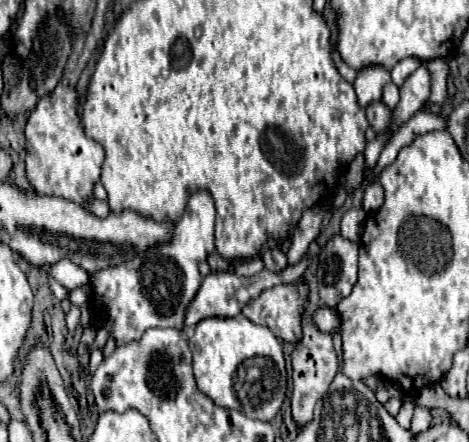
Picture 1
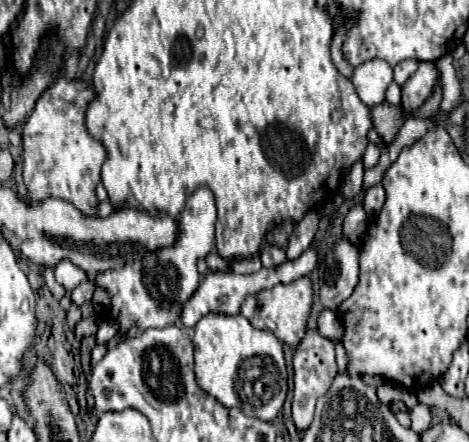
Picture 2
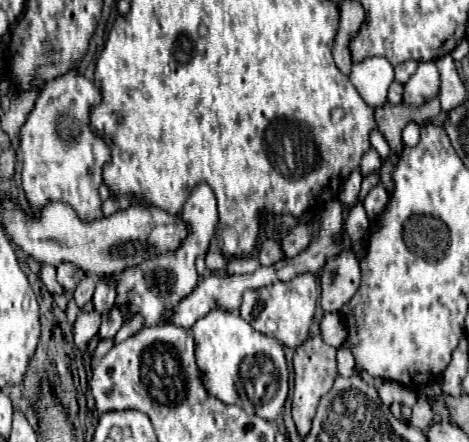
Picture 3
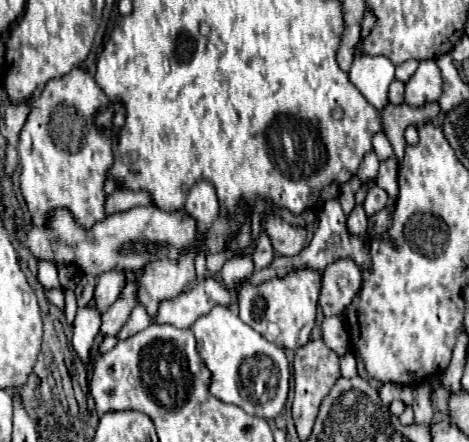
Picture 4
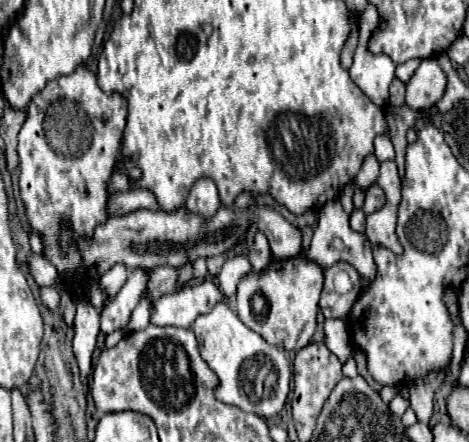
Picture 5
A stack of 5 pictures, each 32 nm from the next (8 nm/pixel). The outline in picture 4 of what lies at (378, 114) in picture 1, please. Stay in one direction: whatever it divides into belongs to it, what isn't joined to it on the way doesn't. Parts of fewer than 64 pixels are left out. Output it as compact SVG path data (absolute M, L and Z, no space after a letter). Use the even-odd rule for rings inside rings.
M436 102L436 104L420 106L420 108L412 108L412 106L408 106L408 104L398 104L398 106L388 104L388 106L384 106L384 108L380 110L382 132L384 132L386 138L390 140L398 162L402 162L404 148L406 148L404 130L406 130L410 124L414 124L414 122L428 122L428 120L432 120L432 116L438 116L438 114L440 114L438 102Z

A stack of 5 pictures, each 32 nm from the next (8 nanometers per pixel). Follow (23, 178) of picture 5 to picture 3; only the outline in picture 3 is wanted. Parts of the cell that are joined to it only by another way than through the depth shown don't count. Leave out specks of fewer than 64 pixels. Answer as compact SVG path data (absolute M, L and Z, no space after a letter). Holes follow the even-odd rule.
M66 72L50 80L40 92L20 132L20 154L24 164L22 186L34 210L50 200L60 200L68 202L82 220L102 218L98 186L102 184L102 168L110 160L110 148L88 124L90 108L98 102L100 90L78 72Z

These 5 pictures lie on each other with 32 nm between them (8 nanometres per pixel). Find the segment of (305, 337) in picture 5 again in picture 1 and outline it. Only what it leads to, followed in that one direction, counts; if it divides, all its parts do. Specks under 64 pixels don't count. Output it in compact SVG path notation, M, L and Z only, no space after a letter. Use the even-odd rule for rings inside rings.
M304 280L296 282L296 284L280 284L274 288L264 290L256 300L248 302L242 310L242 314L252 320L254 324L266 326L274 332L276 338L280 338L282 342L292 342L296 344L302 338L302 310L306 306L306 284Z

